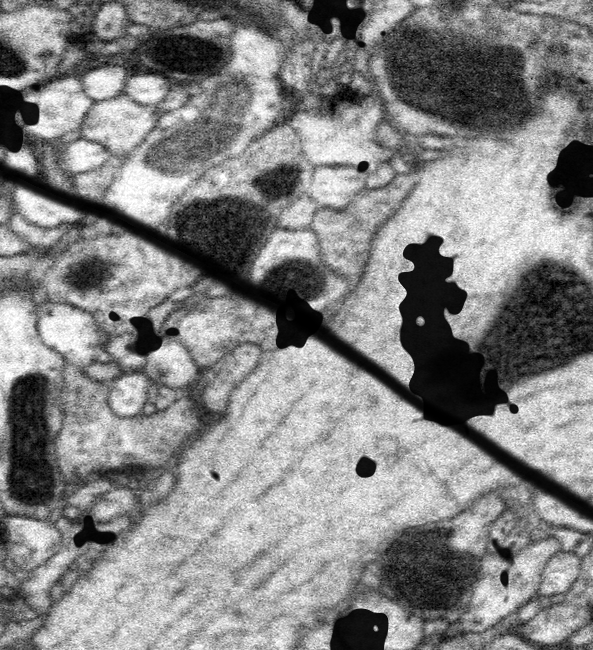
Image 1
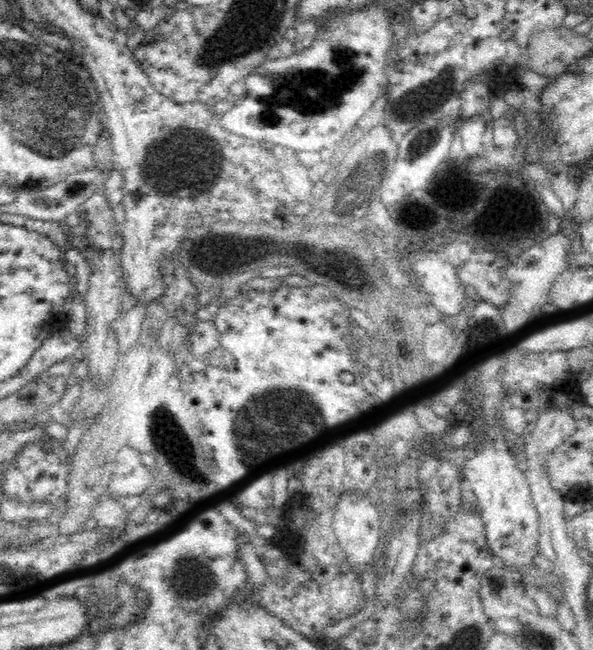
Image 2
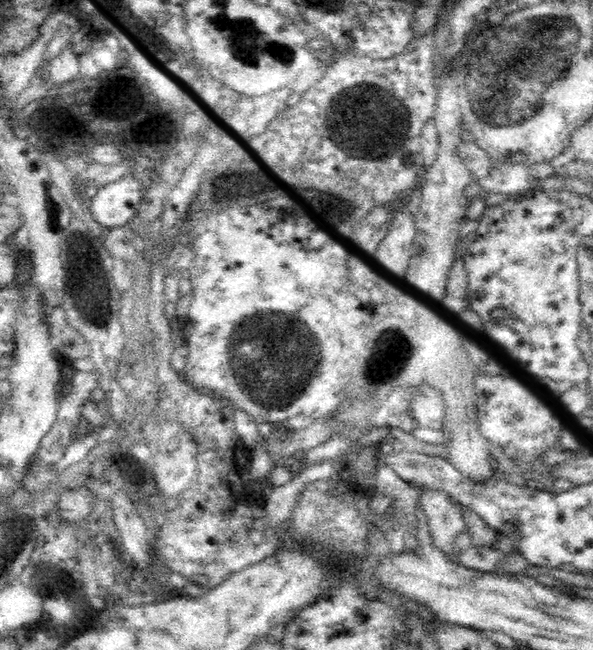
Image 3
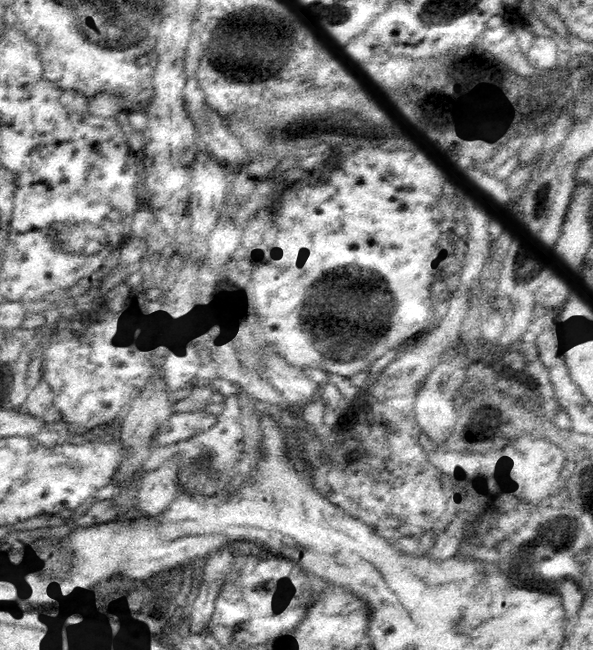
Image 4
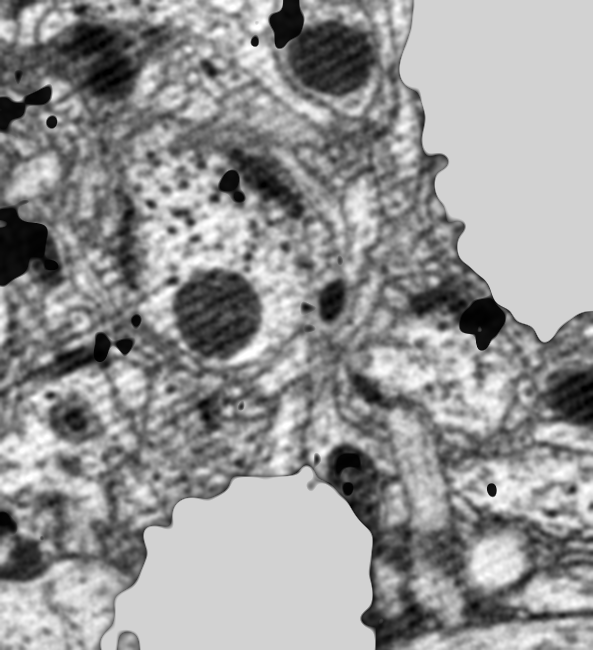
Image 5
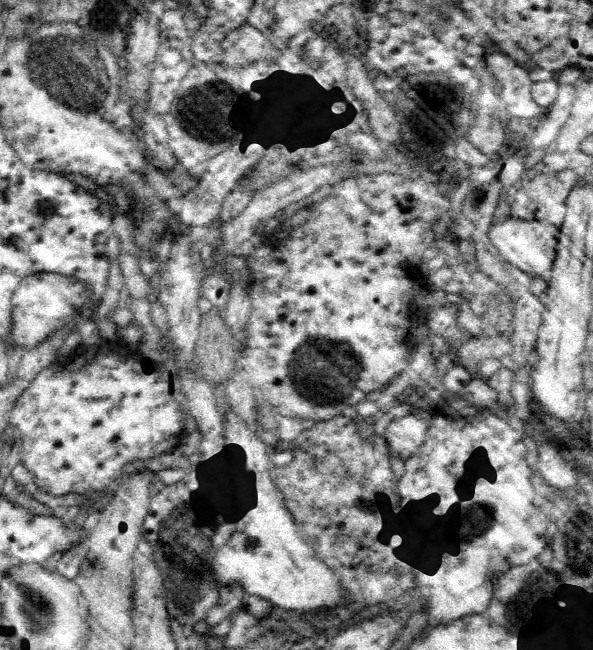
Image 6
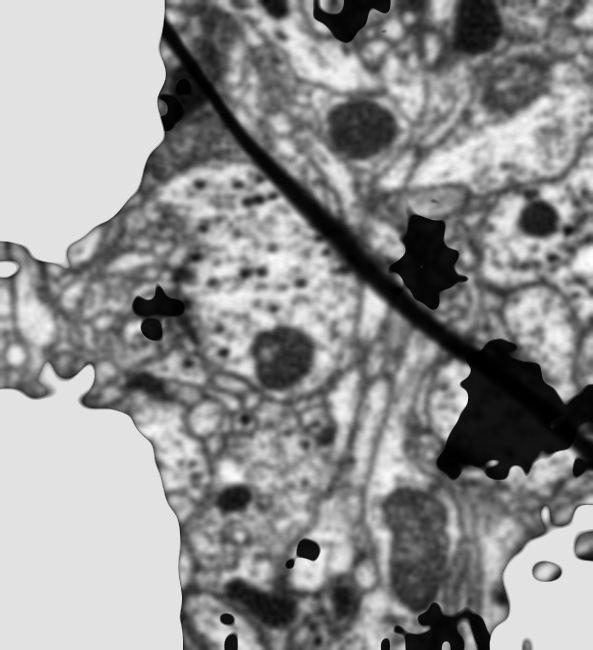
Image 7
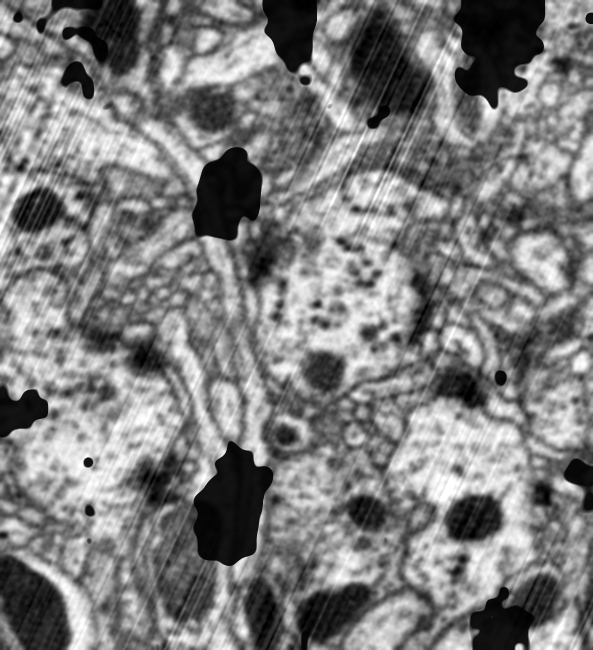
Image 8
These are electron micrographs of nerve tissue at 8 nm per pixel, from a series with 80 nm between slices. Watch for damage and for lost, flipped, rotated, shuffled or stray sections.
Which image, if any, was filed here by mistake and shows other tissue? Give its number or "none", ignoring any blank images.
1

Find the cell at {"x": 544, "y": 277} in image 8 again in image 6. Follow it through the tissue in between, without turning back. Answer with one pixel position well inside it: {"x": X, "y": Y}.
{"x": 530, "y": 246}

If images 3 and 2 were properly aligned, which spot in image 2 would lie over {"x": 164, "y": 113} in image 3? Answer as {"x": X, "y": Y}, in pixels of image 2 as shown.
{"x": 404, "y": 196}

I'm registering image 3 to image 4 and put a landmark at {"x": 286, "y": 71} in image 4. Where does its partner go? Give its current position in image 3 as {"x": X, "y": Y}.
{"x": 331, "y": 146}

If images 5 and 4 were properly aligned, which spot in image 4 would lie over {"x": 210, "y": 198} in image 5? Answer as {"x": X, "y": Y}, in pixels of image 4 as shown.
{"x": 361, "y": 194}

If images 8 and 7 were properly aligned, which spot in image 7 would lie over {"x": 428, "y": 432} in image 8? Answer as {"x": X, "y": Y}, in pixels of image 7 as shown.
{"x": 173, "y": 423}

